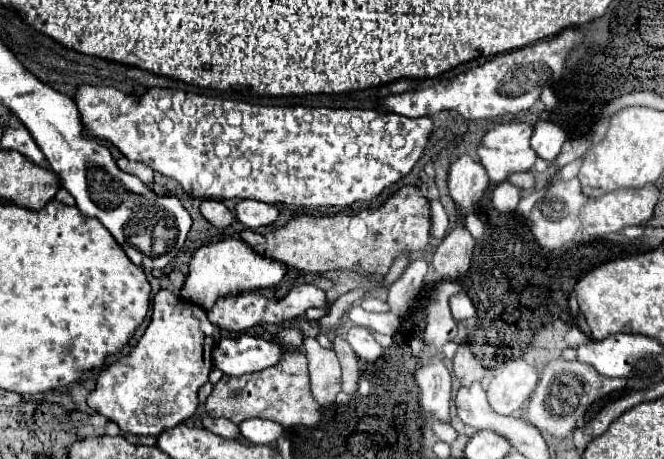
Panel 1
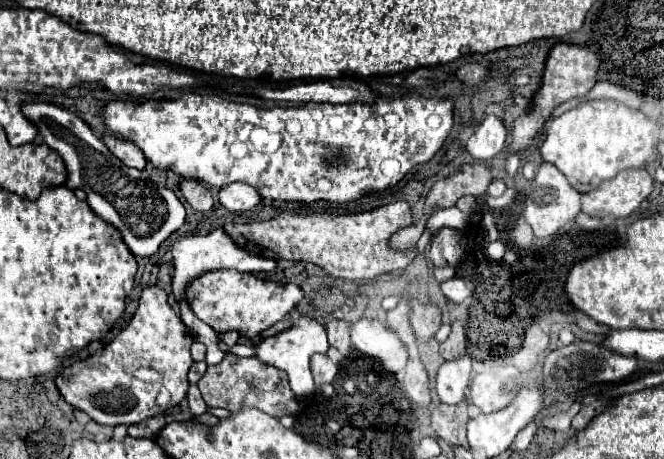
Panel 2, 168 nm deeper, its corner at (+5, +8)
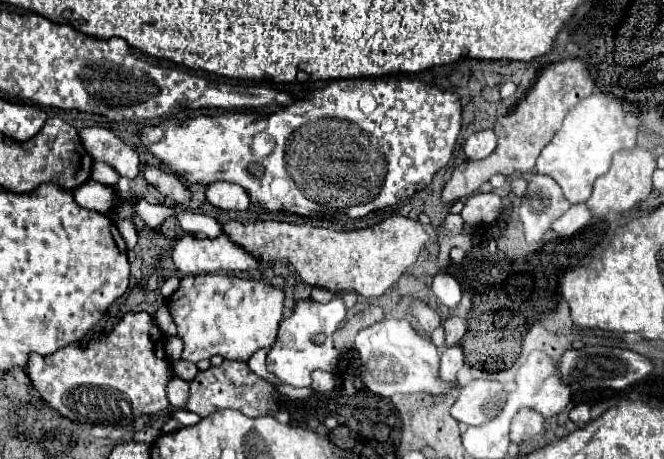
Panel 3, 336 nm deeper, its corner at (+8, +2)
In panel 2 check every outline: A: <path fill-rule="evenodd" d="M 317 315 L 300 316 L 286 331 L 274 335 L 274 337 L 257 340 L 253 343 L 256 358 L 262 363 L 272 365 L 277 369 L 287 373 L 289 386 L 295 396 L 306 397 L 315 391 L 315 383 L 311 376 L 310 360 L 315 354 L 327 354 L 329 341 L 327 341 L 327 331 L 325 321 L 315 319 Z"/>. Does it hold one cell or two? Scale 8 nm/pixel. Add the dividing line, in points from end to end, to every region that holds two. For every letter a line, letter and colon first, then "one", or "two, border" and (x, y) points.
A: one

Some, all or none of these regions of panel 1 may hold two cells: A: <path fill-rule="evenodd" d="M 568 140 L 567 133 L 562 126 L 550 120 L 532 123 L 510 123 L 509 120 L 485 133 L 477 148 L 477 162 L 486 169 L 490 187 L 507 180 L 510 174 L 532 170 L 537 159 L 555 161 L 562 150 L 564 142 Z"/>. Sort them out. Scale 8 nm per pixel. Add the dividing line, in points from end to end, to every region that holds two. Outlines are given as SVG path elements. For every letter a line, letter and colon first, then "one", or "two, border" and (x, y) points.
A: two, border (534, 126), (529, 139), (529, 145), (538, 158)

